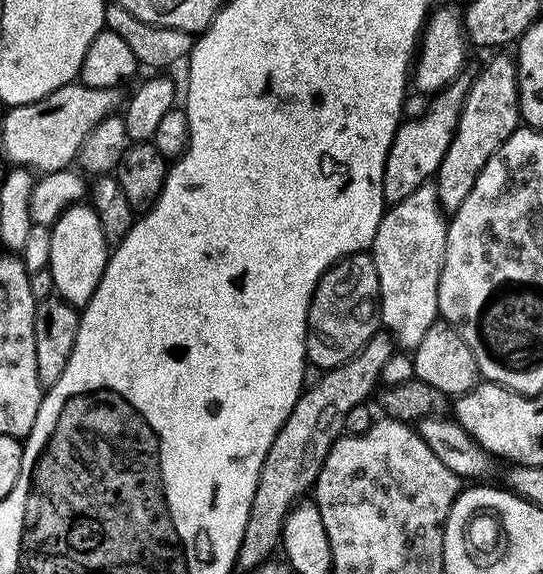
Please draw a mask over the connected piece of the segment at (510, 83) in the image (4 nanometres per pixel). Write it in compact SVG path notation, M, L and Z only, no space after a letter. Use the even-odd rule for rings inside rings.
M500 51L480 69L480 74L471 78L468 93L464 97L464 106L460 112L456 132L450 139L450 147L446 147L446 155L438 167L434 184L437 199L445 214L451 215L466 203L466 195L470 195L470 187L478 183L478 175L482 167L510 139L510 135L521 124L520 116L520 84L516 78L516 63L507 52Z

